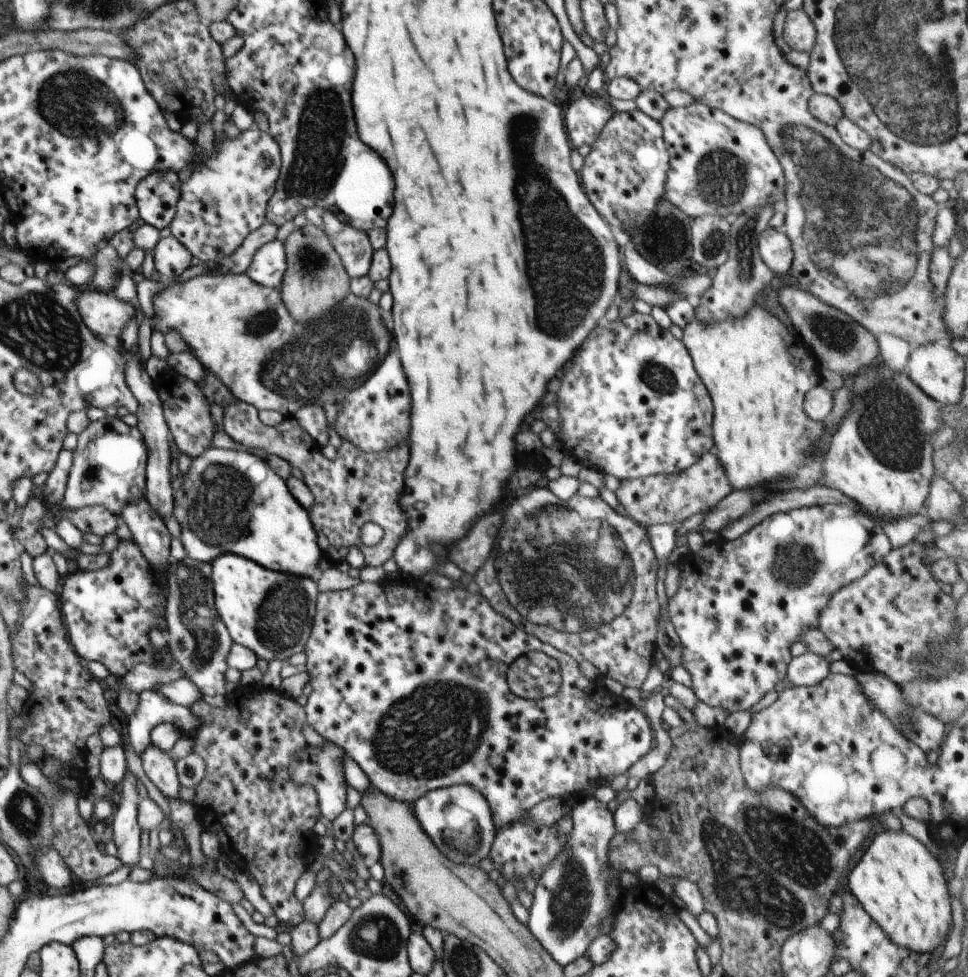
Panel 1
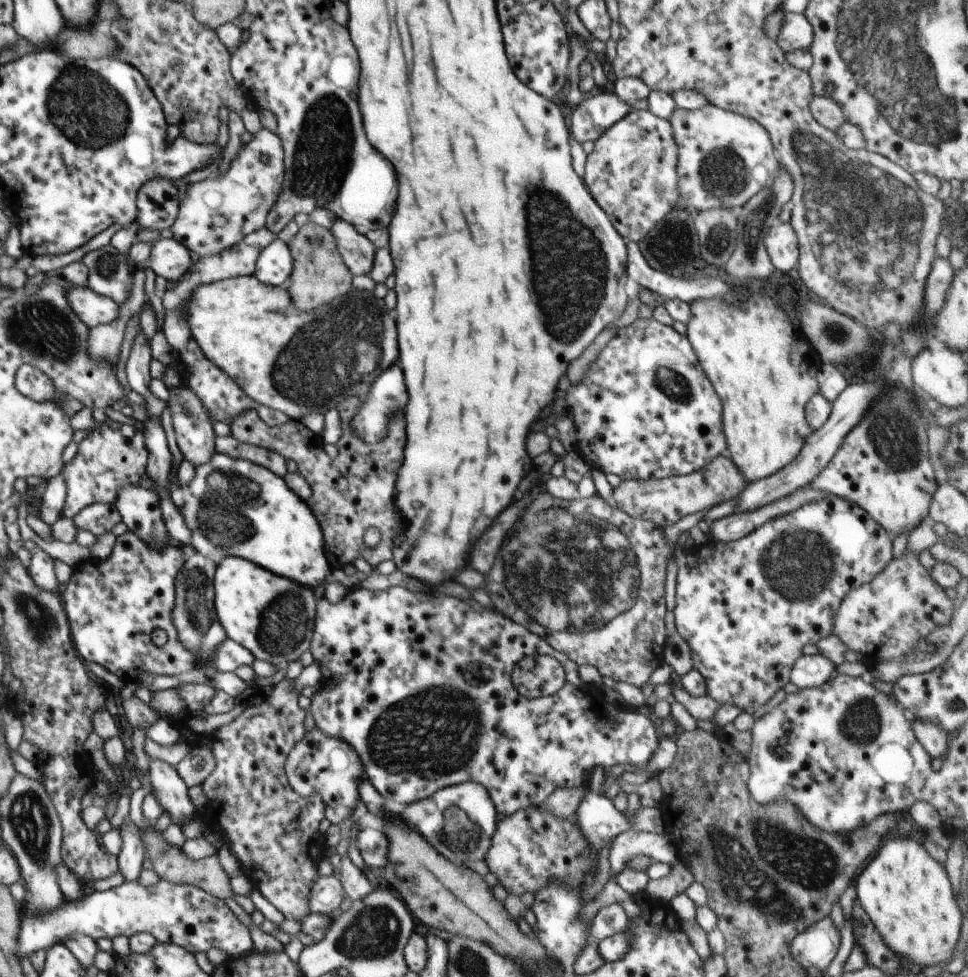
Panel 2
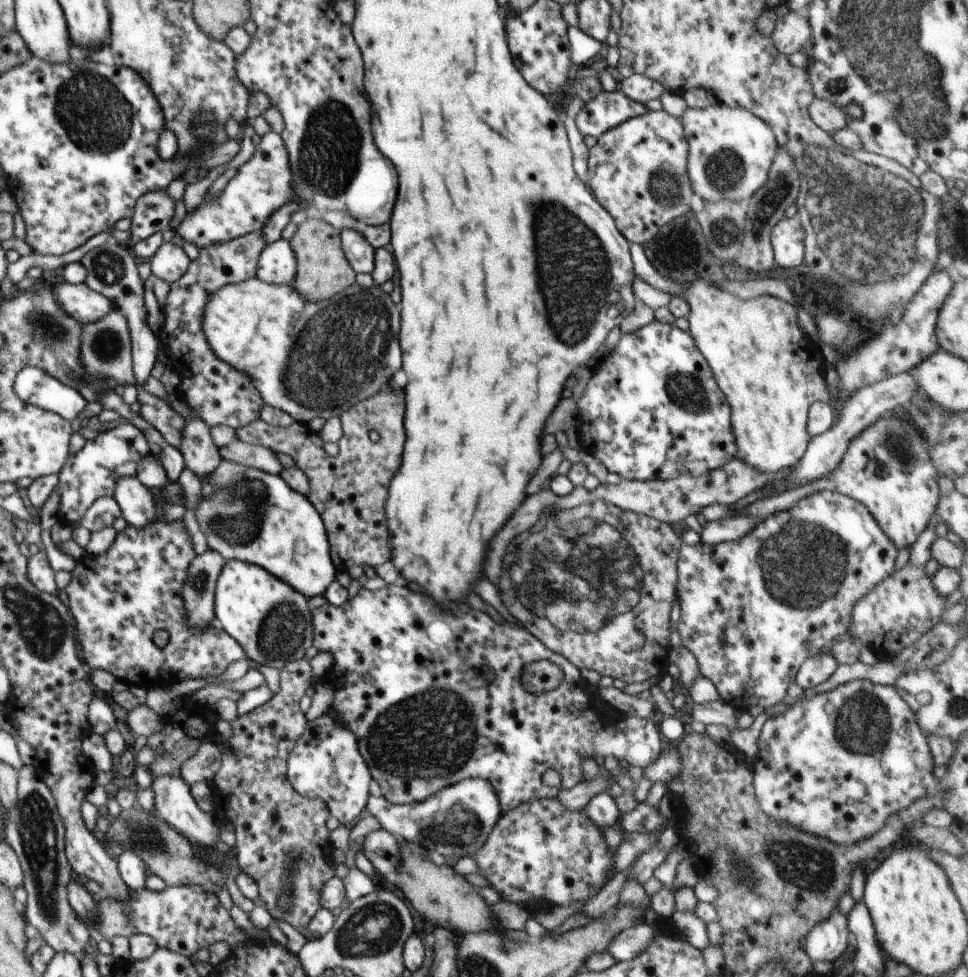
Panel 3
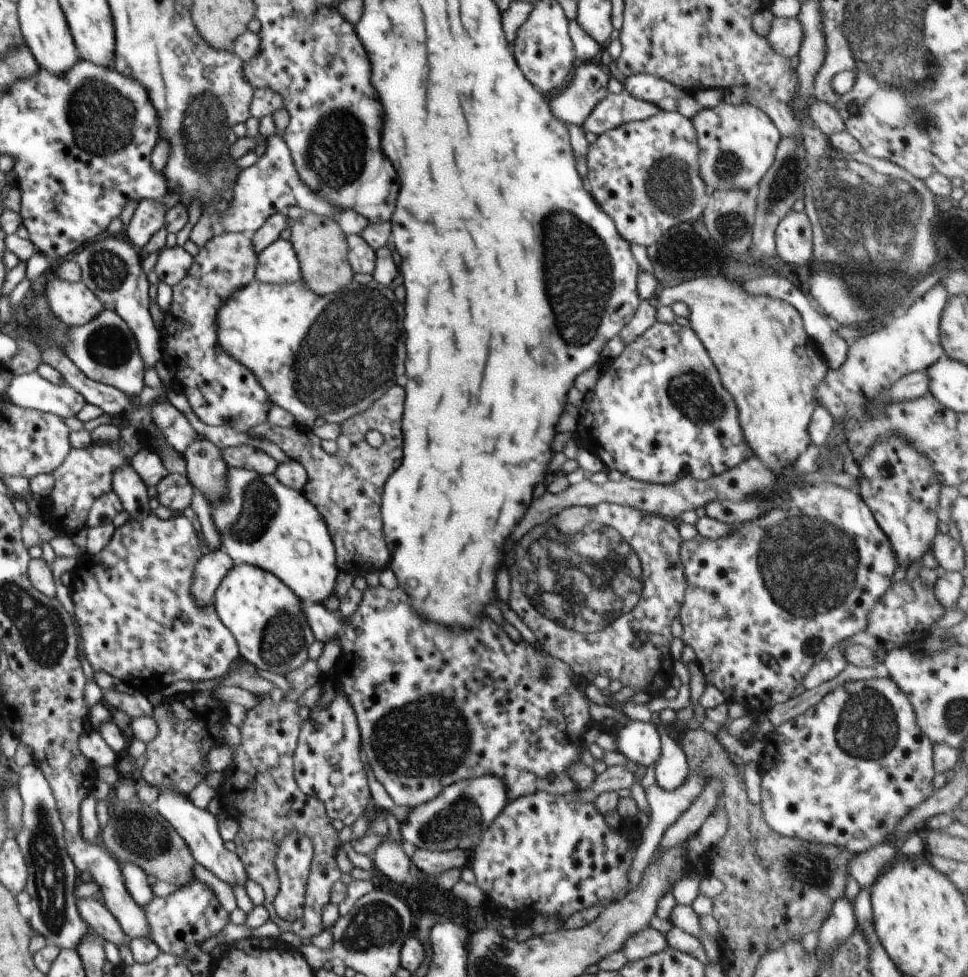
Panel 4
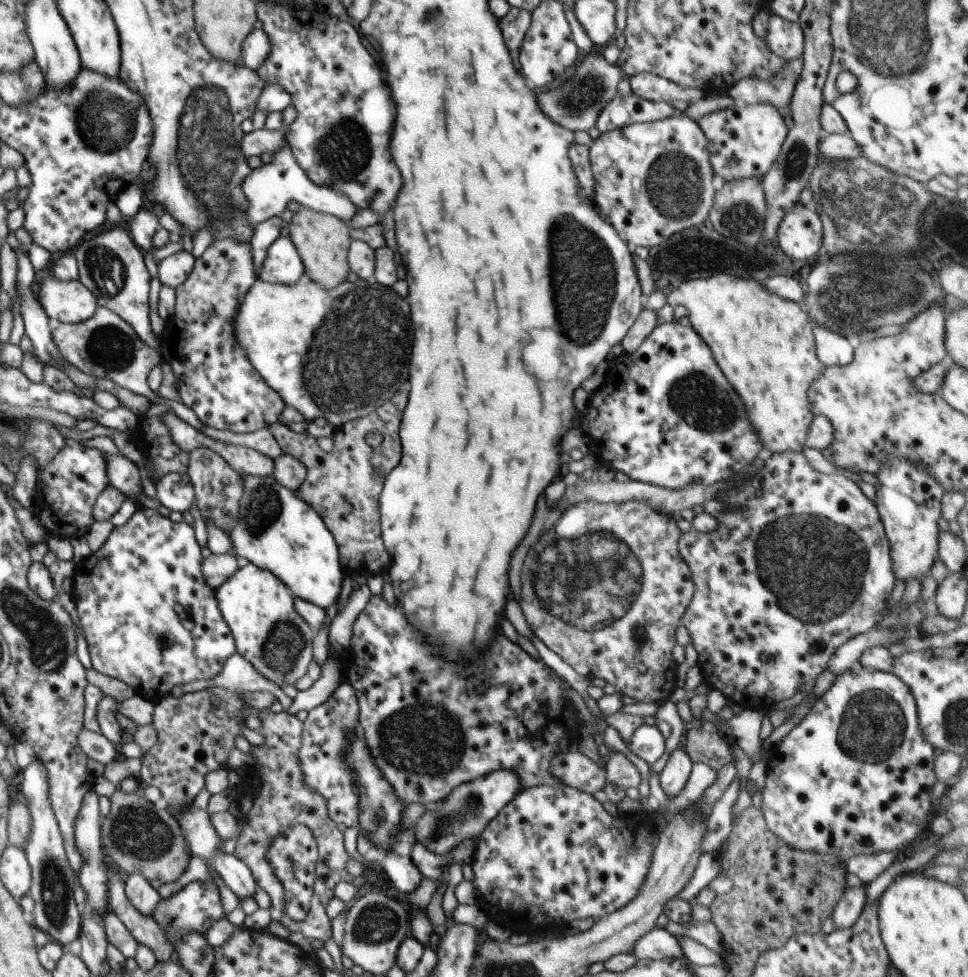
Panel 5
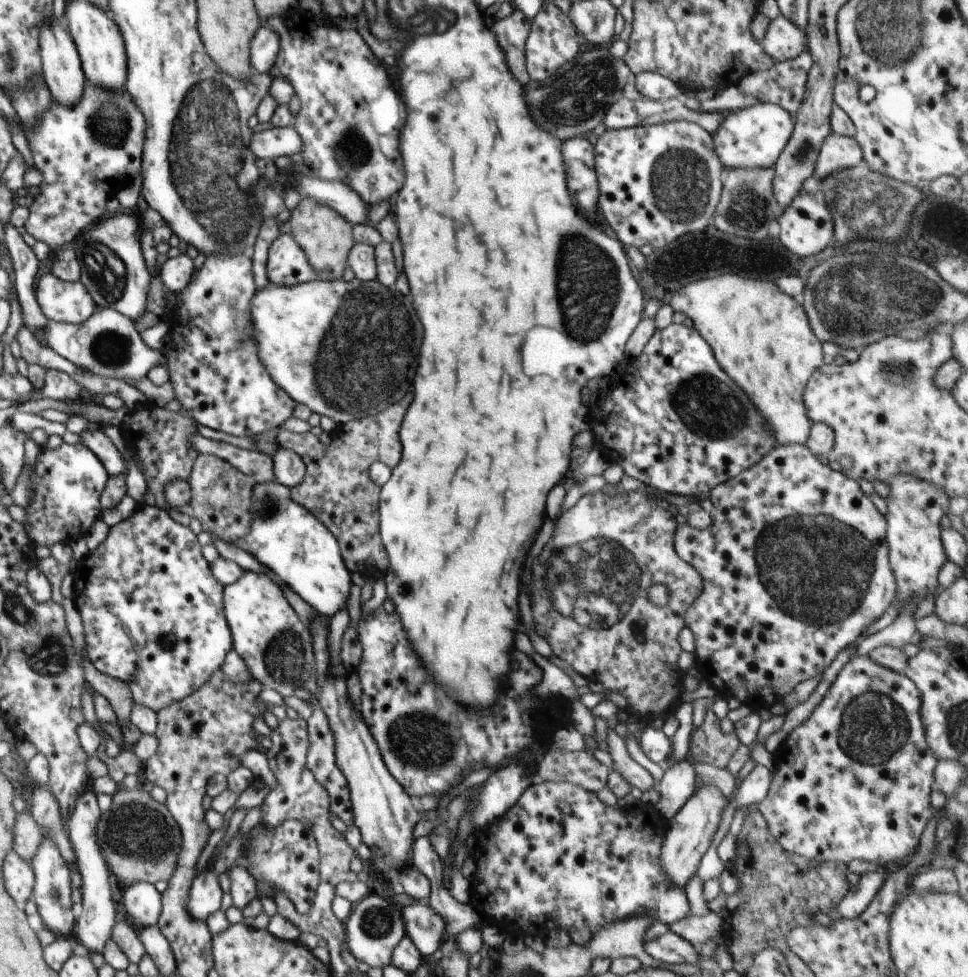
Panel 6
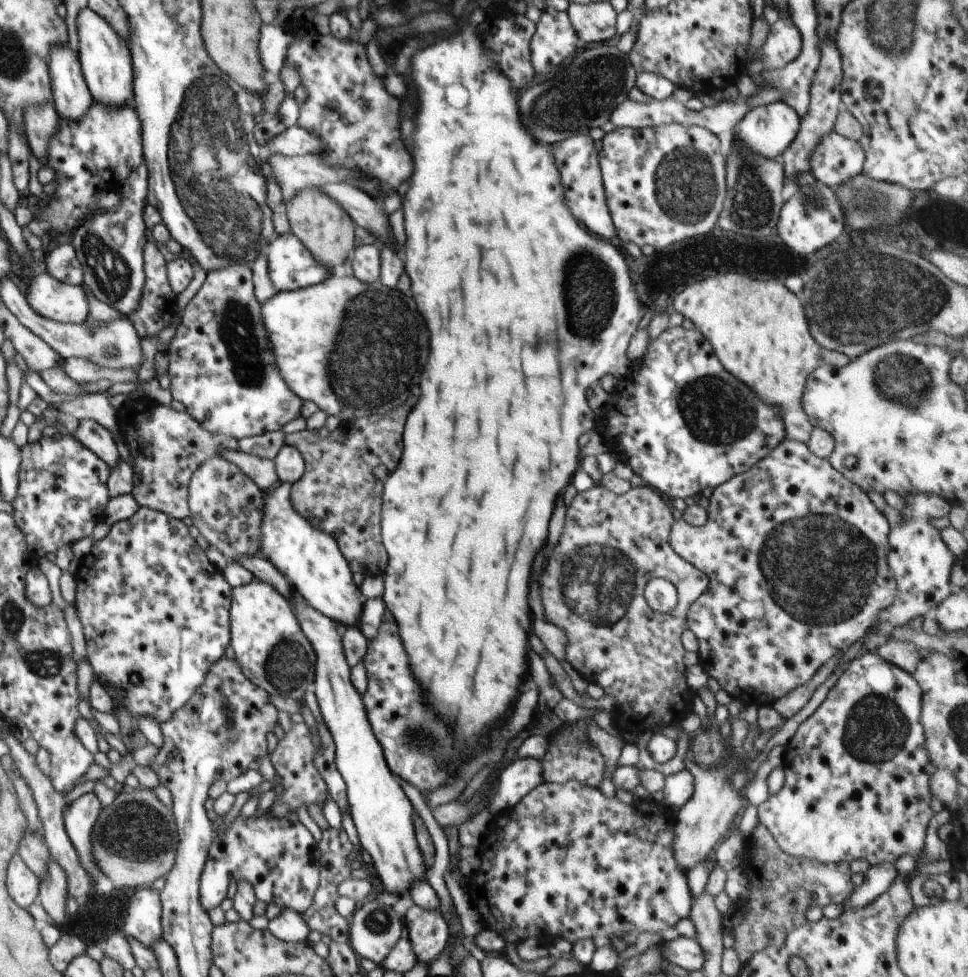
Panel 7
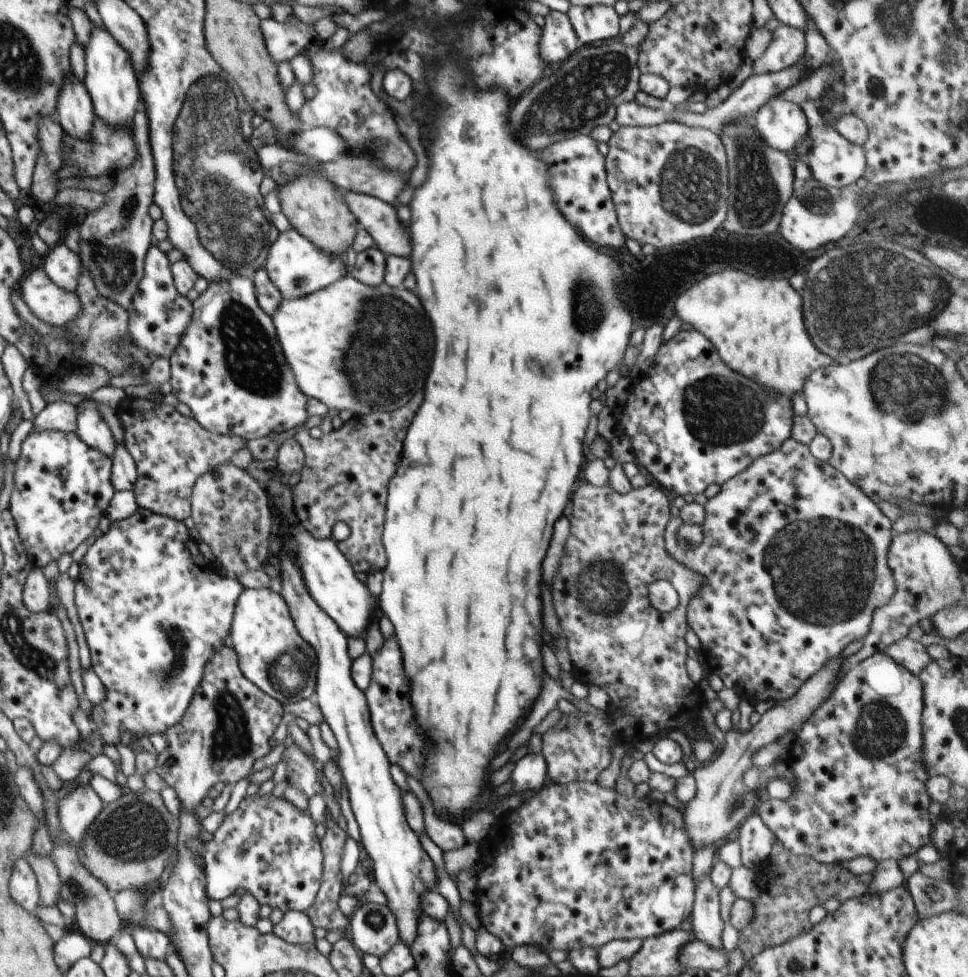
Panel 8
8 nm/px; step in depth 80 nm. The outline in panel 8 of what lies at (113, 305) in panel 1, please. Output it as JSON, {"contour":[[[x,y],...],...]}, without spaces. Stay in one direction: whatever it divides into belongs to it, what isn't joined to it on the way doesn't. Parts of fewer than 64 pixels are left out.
{"contour":[[[35,269],[21,283],[21,297],[42,323],[62,328],[81,313],[78,295],[56,286],[44,269]]]}

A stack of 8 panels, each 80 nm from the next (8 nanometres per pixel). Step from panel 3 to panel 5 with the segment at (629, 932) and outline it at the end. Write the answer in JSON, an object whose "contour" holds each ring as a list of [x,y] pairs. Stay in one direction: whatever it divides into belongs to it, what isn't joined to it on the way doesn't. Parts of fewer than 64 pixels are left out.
{"contour":[[[655,927],[642,936],[636,944],[632,954],[636,956],[637,960],[651,959],[651,960],[668,960],[668,958],[684,957],[680,942],[670,932],[663,928]]]}

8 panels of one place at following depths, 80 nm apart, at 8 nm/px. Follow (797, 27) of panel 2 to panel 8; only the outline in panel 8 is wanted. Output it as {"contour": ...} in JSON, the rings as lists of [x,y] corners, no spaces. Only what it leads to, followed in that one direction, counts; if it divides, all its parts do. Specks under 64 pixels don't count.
{"contour":[[[785,25],[779,26],[772,34],[766,52],[754,61],[753,72],[756,75],[784,70],[805,54],[806,37],[801,30]]]}

